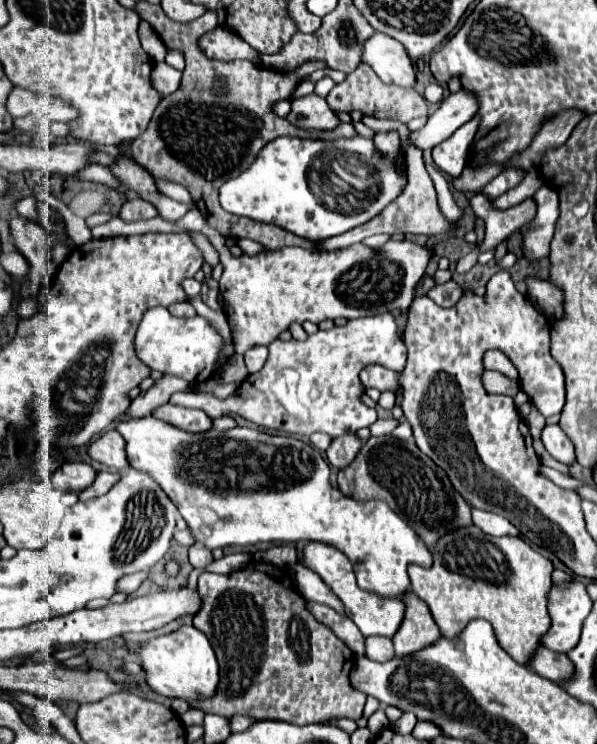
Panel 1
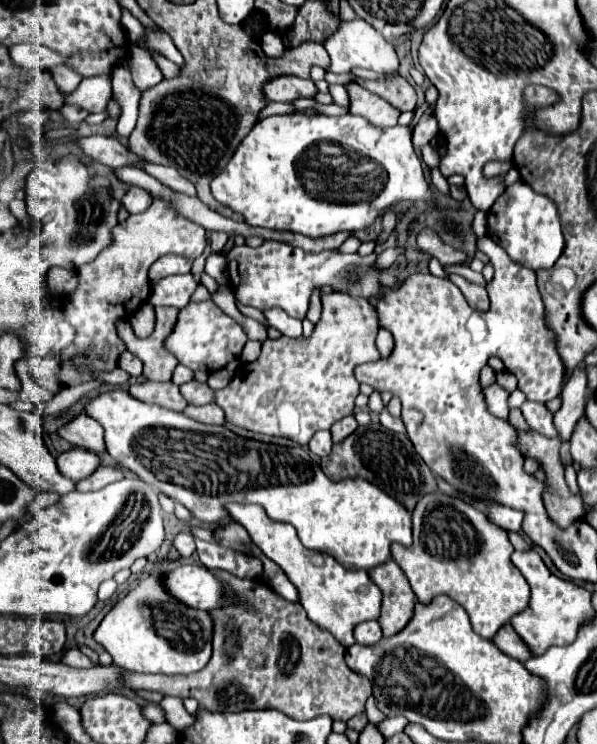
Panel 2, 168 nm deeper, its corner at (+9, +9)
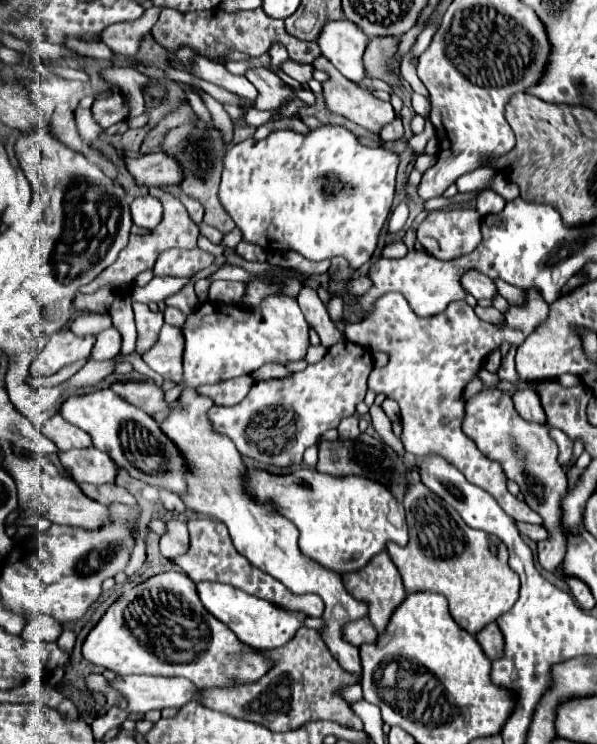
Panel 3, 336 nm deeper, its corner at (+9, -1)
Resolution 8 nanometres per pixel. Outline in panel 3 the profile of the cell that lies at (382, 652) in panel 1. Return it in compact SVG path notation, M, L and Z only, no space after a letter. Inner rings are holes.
M361 618L361 620L355 620L355 622L345 624L343 632L345 632L343 638L345 638L347 642L351 642L353 646L371 644L371 642L375 642L375 638L377 638L377 630L371 626L369 618Z

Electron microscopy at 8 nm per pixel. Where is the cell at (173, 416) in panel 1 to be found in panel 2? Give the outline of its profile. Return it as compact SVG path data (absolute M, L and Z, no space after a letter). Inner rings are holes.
M135 382L129 386L129 394L137 400L159 404L175 412L181 412L187 406L183 396L179 394L179 388L173 382Z

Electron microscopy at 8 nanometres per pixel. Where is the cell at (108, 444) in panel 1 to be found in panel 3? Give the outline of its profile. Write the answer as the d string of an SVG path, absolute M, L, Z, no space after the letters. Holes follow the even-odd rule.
M59 414L53 416L43 428L41 434L45 438L49 438L51 442L55 442L55 446L59 450L71 450L71 448L91 448L91 436L85 430L79 430L77 426L69 424L67 420L63 420Z

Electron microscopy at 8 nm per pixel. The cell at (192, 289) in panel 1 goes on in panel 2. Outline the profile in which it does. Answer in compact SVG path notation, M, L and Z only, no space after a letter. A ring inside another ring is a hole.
M191 274L167 276L151 288L149 302L155 306L175 306L181 310L183 306L189 304L189 298L195 288L197 288L197 282Z

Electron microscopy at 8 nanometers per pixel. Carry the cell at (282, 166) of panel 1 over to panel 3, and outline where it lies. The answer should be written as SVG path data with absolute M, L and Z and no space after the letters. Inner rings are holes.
M323 124L307 134L277 130L265 140L243 140L225 154L225 170L219 186L219 202L243 232L243 240L259 244L267 252L295 250L309 260L343 256L351 268L367 264L377 248L379 234L391 214L397 186L399 156L385 148L369 148L345 126Z

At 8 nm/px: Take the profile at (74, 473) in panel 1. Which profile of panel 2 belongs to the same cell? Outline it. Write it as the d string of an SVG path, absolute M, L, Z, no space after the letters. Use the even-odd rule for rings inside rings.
M71 448L57 456L57 464L65 476L71 476L71 480L79 482L101 466L101 456L85 448Z

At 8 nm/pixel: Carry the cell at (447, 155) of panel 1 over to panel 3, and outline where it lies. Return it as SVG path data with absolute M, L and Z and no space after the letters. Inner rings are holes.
M479 168L469 174L463 174L463 178L459 178L455 184L457 184L459 192L491 188L491 190L499 192L505 200L515 200L519 196L519 188L507 176L495 172L493 168Z

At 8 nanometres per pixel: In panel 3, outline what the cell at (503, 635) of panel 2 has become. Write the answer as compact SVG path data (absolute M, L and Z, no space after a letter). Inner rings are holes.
M497 624L485 626L475 638L481 644L481 648L483 648L483 652L487 654L489 660L499 660L503 656L505 642L503 642L503 634L501 634L501 630L499 630Z

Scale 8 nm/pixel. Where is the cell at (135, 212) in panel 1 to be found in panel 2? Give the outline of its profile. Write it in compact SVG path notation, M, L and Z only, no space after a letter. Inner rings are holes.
M137 186L129 188L129 192L121 200L121 204L125 206L125 210L129 214L141 214L141 212L145 212L151 206L151 202L153 202L153 196L147 190L137 188Z

